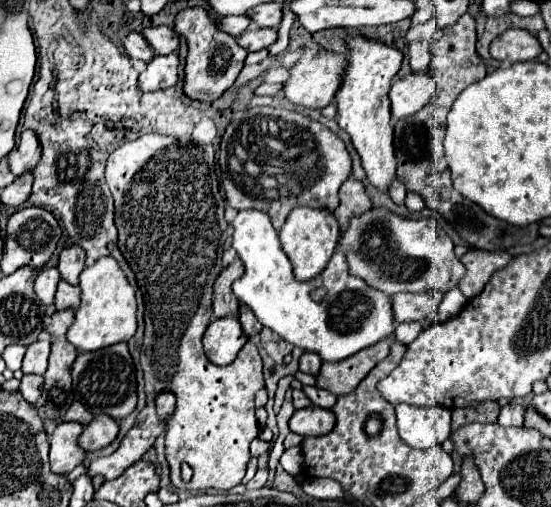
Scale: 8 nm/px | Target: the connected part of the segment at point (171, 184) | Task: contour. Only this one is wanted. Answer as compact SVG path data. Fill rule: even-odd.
M148 133L136 141L118 147L106 163L106 183L116 205L118 247L136 275L144 297L144 345L140 353L140 365L144 371L146 407L138 413L134 427L124 435L120 447L108 455L90 463L90 477L104 475L106 479L120 477L130 465L142 459L144 451L152 447L160 433L166 433L166 459L170 461L170 479L174 487L200 491L200 489L232 489L236 487L250 459L250 441L258 435L258 421L254 417L254 395L264 387L262 359L252 341L248 341L240 355L226 367L218 367L208 361L202 349L202 335L212 319L212 283L222 265L222 243L228 223L224 219L224 201L218 193L214 147L212 145L182 145L178 139L158 133ZM170 391L176 395L176 411L168 423L160 423L156 417L154 399L158 393ZM188 463L194 477L184 483L180 479L180 465Z

